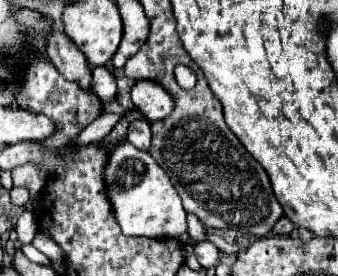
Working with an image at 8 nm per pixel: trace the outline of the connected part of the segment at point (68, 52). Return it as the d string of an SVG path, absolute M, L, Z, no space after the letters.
M53 31L49 35L49 59L55 65L55 69L73 83L79 83L83 91L91 91L91 65L87 63L85 55L75 47L71 39L67 39L65 33Z

